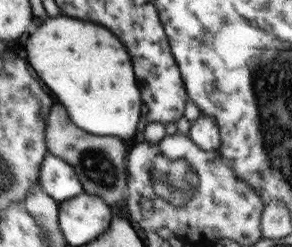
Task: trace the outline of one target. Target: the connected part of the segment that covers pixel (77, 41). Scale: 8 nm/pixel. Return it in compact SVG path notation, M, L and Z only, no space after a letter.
M56 16L48 17L28 36L30 68L52 90L78 128L98 136L117 136L124 142L134 136L143 104L141 91L130 55L111 30L93 22Z

